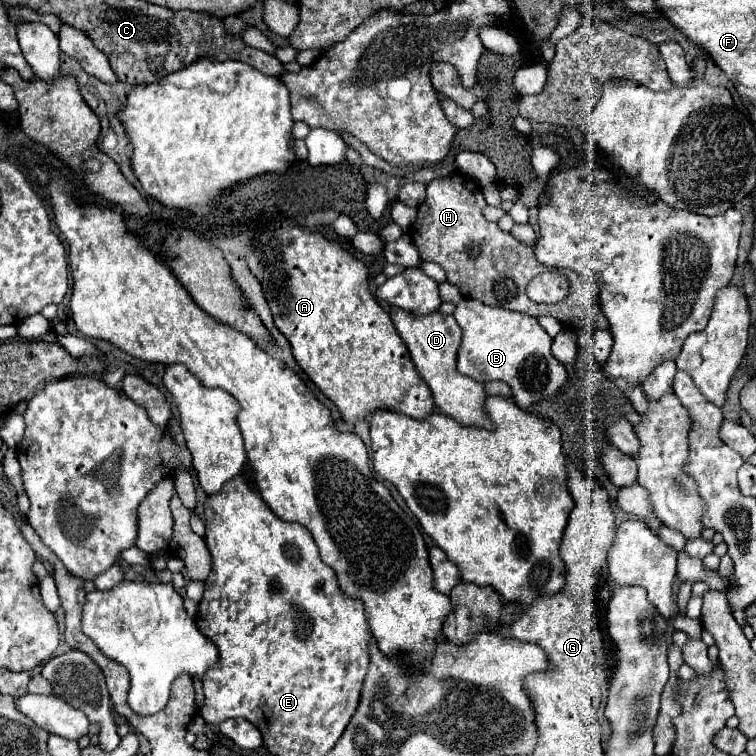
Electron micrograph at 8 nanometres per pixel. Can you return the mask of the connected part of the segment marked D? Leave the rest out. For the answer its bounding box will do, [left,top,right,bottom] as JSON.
[389,308,489,428]

